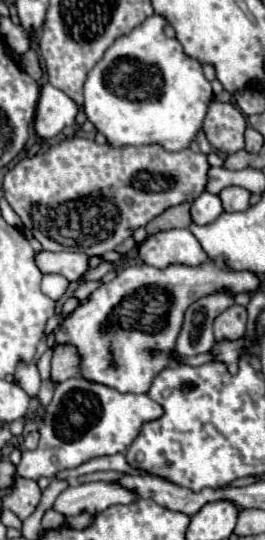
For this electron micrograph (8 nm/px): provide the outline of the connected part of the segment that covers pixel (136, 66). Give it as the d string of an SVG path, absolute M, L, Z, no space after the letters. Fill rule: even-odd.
M150 16L128 36L118 38L104 54L104 58L90 70L84 84L84 112L96 130L106 136L112 146L142 146L160 144L170 152L188 148L196 140L196 132L202 128L208 102L212 102L212 86L202 74L202 64L184 54L184 48L176 38L164 34L164 16Z

